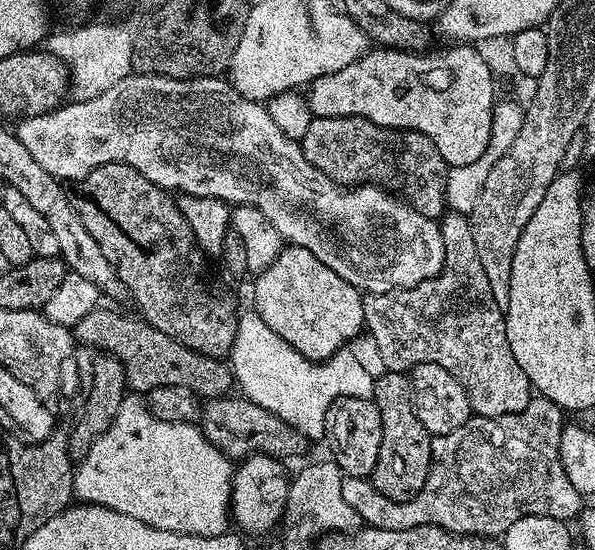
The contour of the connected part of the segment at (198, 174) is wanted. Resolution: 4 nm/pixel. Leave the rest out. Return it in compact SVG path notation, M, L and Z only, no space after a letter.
M131 74L120 82L116 82L116 86L112 86L112 90L104 90L104 94L96 94L96 98L66 102L61 108L54 109L53 112L45 112L39 116L29 116L27 120L17 121L16 135L20 142L24 142L28 154L32 154L32 158L36 158L36 162L40 162L40 166L44 166L44 170L48 170L48 174L52 174L57 180L63 182L76 182L81 176L88 174L94 168L99 168L102 164L127 164L140 170L140 174L144 174L144 178L148 178L148 182L165 188L171 193L187 192L188 194L196 194L200 198L223 200L225 204L231 206L256 207L261 214L264 214L264 217L268 218L269 222L272 222L272 226L276 228L287 245L295 244L304 250L309 250L312 254L316 254L316 258L320 258L320 262L324 262L324 266L328 266L328 270L336 270L336 274L340 274L340 278L344 278L344 282L356 286L366 294L391 292L397 288L411 288L428 278L436 278L436 274L440 274L440 270L444 267L444 238L438 220L424 218L424 214L417 212L405 200L376 184L360 184L345 188L335 184L324 174L320 174L320 170L316 170L316 166L312 166L312 162L308 162L308 158L304 158L301 143L288 138L280 130L280 126L276 126L276 122L272 122L266 104L244 98L226 78L201 76L195 80L172 80L169 76Z

